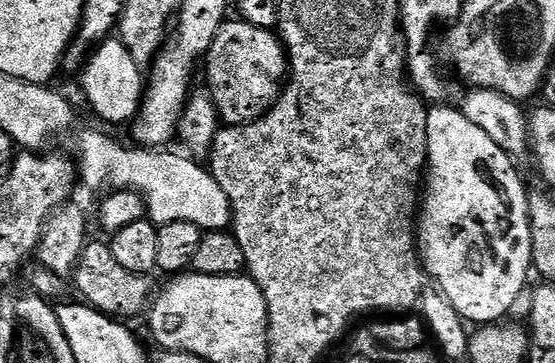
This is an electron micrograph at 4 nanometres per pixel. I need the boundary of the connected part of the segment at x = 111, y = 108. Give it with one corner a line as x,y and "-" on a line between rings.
119,38
105,39
87,57
82,68
84,96
88,99
89,106
102,119
109,120
112,124
126,123
125,125
127,125
134,121
140,110
146,89
146,76
144,72
140,73
140,68
141,65
132,57
128,47

